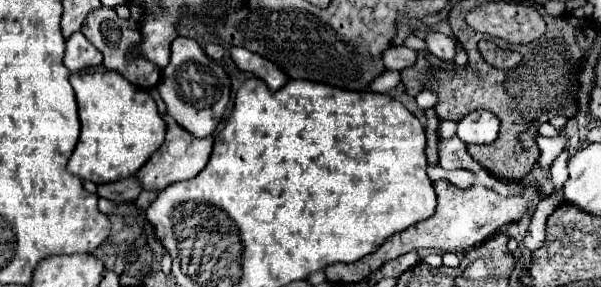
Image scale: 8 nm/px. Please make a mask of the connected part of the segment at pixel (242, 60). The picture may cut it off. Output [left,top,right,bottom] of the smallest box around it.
[229,47,287,91]

